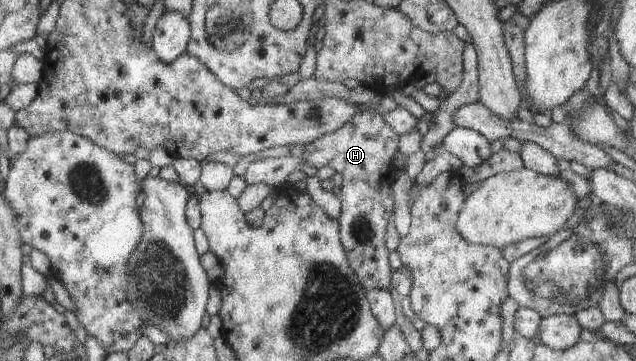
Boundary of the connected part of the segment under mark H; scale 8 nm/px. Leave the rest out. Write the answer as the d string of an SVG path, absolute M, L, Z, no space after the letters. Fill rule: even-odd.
M363 110L339 130L323 134L315 142L303 148L303 158L309 166L320 169L330 166L341 174L342 212L339 216L339 231L347 262L359 284L367 290L385 290L391 294L391 276L394 270L389 262L390 252L385 245L387 224L392 218L394 202L391 186L399 171L393 160L399 151L399 135L383 120L377 111ZM386 179L386 185L381 180Z

